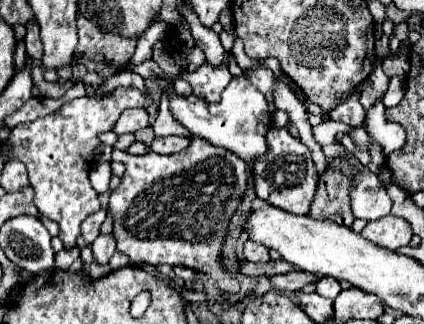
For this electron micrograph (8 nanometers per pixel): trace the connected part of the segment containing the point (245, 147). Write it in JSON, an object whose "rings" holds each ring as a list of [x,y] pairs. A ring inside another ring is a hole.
{"rings":[[[155,75],[155,79],[157,79],[161,91],[169,99],[171,115],[183,127],[187,127],[193,135],[203,137],[203,139],[207,139],[213,145],[219,145],[219,147],[225,147],[225,149],[237,153],[249,165],[253,165],[255,157],[259,157],[259,155],[263,155],[267,151],[265,135],[271,129],[271,117],[267,117],[267,99],[263,97],[263,93],[259,93],[259,89],[255,89],[247,81],[245,75],[235,77],[225,87],[225,91],[221,93],[221,101],[219,103],[207,103],[203,99],[197,99],[195,95],[189,95],[189,97],[175,95],[173,79],[157,77],[157,75]]]}

